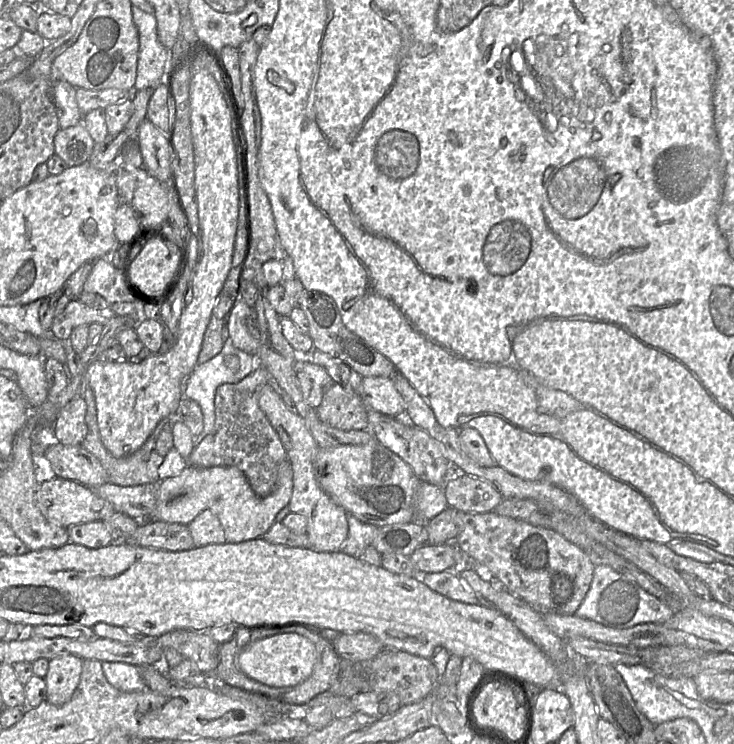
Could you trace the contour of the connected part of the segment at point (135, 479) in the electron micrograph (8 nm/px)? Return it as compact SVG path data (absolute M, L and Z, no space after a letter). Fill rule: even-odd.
M88 386L85 389L84 393L82 394L82 398L84 399L87 406L85 422L88 431L81 446L100 461L100 463L102 464L102 466L108 474L108 483L112 483L114 485L122 487L136 487L148 484L158 485L161 482L161 479L159 478L158 474L158 468L162 464L164 458L161 455L159 455L156 450L153 434L151 434L147 438L145 443L133 454L124 458L116 458L112 456L104 447L101 441L97 421L96 403L91 387Z

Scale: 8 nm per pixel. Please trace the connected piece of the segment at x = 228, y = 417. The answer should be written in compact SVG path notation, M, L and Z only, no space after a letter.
M257 363L257 368L241 382L221 385L215 394L214 428L194 446L187 459L190 466L202 468L235 466L261 497L276 489L279 466L288 459L278 434L258 404L259 392L267 384L274 384L274 380L268 370Z

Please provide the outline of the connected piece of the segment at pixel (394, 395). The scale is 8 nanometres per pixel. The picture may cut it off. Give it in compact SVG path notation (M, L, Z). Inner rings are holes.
M362 377L360 396L365 405L390 417L406 414L405 402L391 378Z

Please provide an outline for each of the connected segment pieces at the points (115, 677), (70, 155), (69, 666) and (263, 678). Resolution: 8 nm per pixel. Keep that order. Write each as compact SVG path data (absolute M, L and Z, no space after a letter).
M122 662L101 663L105 678L116 689L122 692L149 690L140 674L140 667Z
M82 123L59 129L54 137L55 154L69 167L87 162L94 145L95 142Z
M63 655L49 661L46 683L46 701L55 706L69 702L80 682L83 659Z
M274 633L255 638L256 641L250 643L240 653L237 660L238 668L246 676L271 687L288 687L301 683L311 675L317 659L317 649L315 644L307 637L296 633Z

